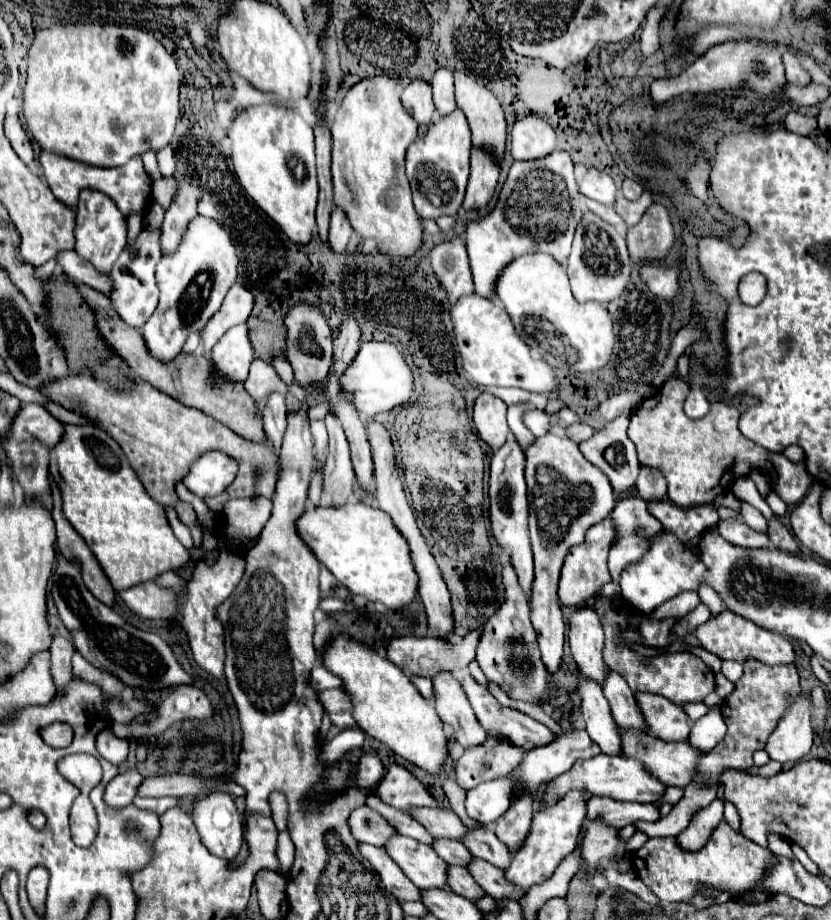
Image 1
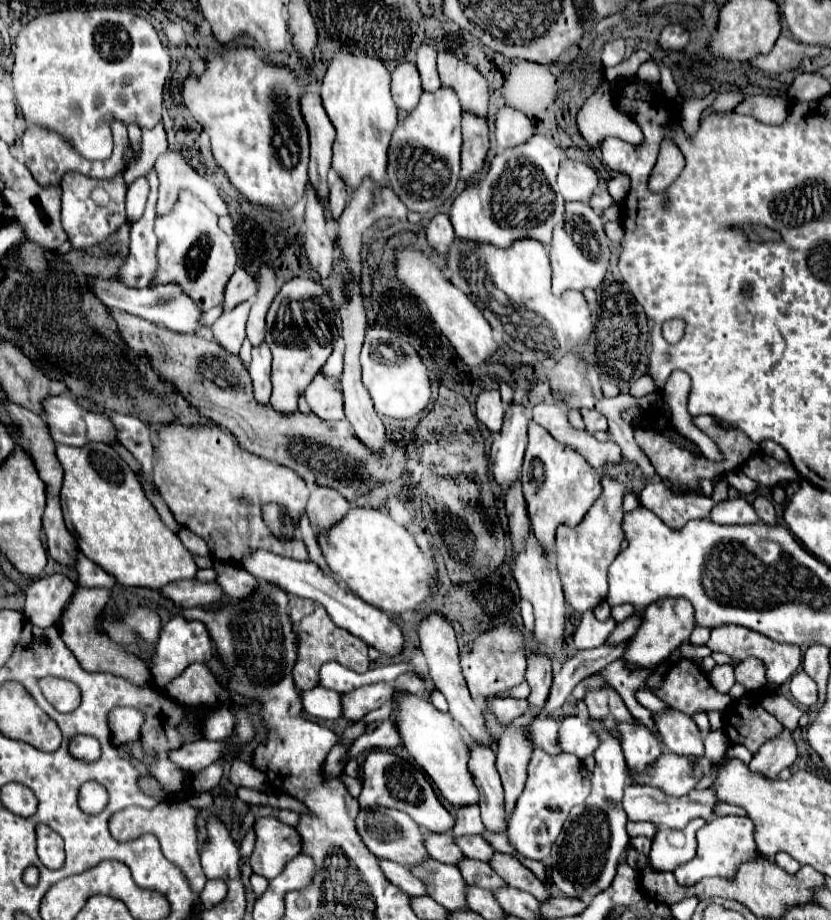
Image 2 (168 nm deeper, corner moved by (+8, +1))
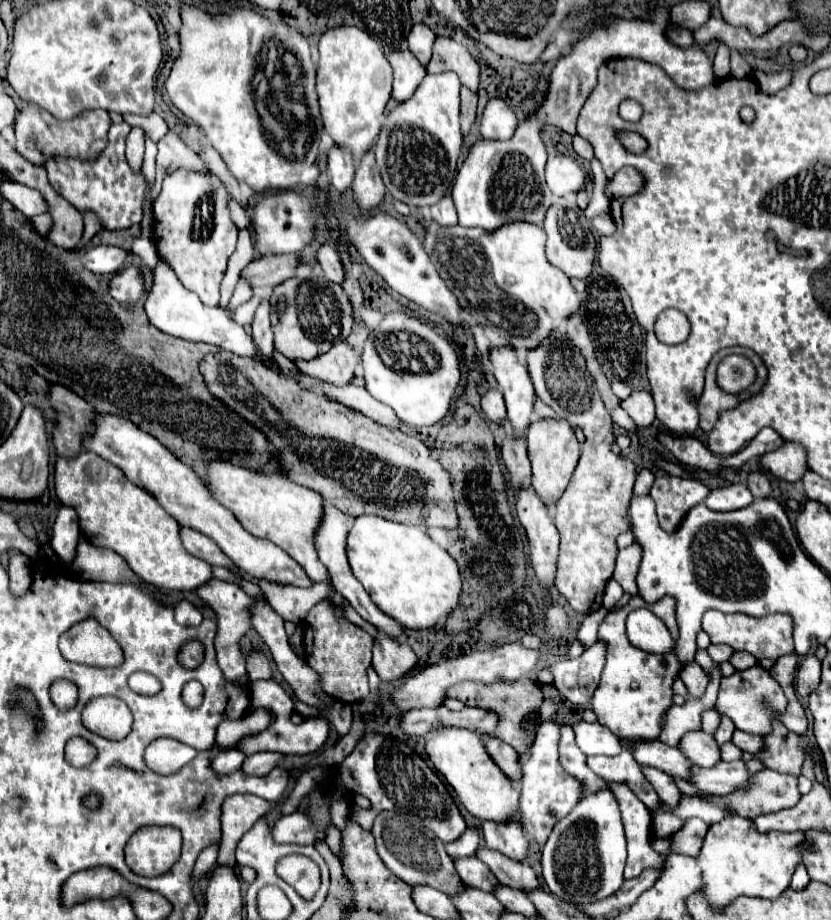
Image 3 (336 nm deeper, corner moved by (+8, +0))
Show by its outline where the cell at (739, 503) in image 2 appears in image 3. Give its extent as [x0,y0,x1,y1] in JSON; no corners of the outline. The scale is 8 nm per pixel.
[705,483,753,511]

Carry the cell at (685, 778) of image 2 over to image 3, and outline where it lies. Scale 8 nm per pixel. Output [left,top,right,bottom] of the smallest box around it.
[689,761,749,795]

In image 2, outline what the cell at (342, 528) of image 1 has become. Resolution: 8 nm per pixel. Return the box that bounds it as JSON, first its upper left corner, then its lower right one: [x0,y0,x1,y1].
[319,508,437,616]

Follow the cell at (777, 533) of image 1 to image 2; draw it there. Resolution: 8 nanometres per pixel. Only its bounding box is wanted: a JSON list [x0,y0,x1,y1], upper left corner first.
[753,496,777,524]

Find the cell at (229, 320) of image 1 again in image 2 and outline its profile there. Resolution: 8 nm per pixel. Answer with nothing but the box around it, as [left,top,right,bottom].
[225,268,257,310]

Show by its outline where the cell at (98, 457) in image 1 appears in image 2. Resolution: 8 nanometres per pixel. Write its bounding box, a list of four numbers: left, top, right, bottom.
[57,444,197,588]

